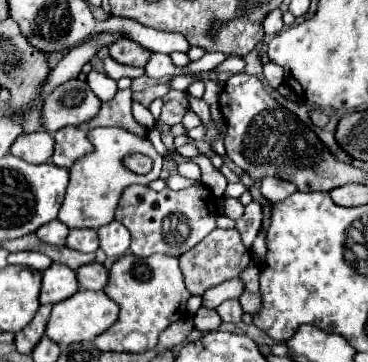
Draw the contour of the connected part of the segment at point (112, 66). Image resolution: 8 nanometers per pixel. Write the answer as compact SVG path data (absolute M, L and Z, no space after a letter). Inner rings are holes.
M111 57L106 58L103 63L106 74L115 81L123 77L130 79L137 77L137 68L119 64Z

